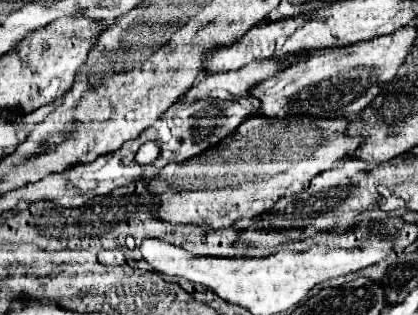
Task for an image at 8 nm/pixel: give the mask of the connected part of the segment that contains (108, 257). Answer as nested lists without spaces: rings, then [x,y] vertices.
[[[100,250],[98,262],[104,266],[122,266],[126,264],[126,258],[120,250]]]

